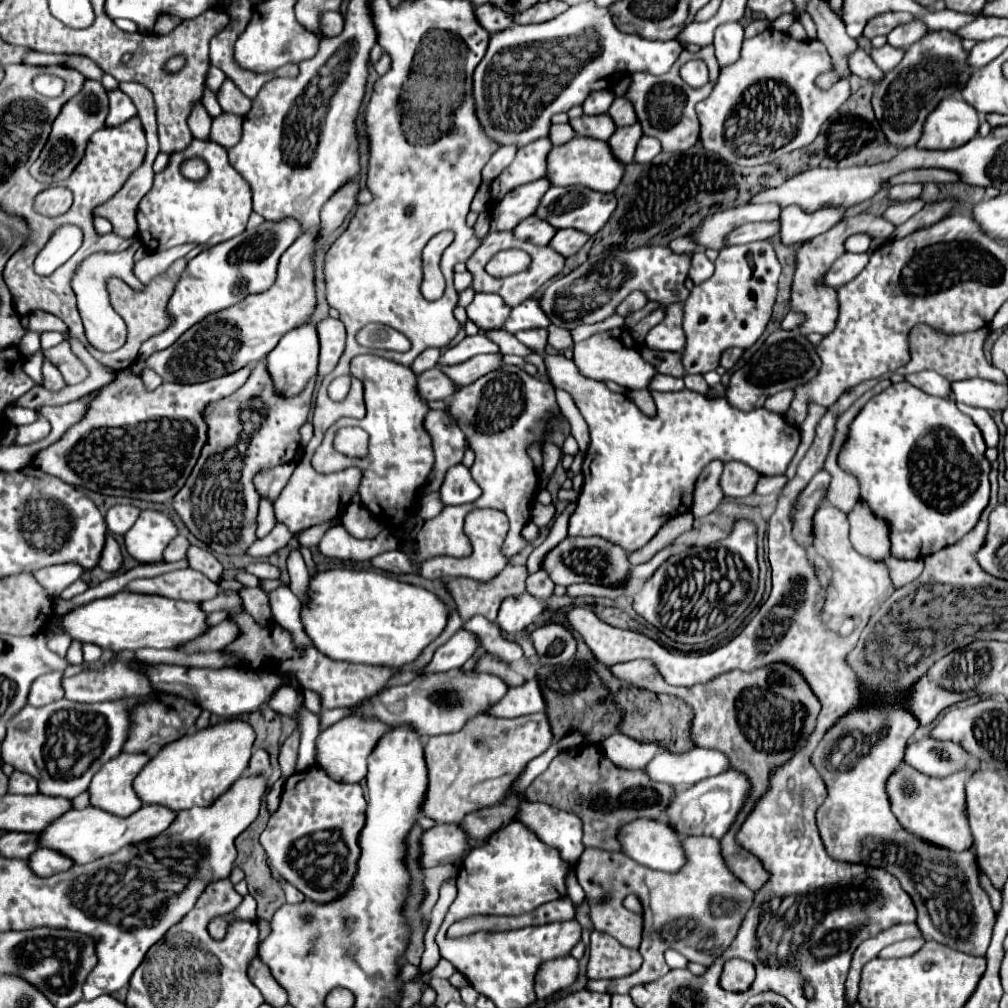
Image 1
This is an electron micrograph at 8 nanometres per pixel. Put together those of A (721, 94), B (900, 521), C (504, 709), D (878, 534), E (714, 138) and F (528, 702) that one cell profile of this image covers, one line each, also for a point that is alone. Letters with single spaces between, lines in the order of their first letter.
A E
B
C F
D

